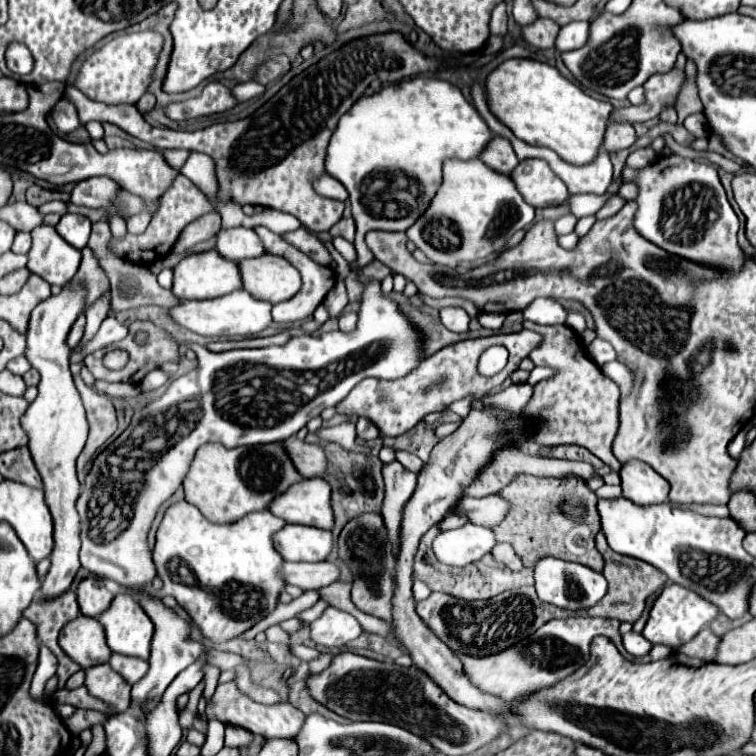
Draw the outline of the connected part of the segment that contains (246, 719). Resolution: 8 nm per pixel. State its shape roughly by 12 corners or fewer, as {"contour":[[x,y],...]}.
{"contour":[[219,684],[203,716],[263,738],[295,738],[305,714]]}

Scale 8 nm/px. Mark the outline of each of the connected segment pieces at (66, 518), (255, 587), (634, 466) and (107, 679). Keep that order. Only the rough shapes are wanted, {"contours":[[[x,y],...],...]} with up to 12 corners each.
{"contours":[[[65,284],[29,318],[41,374],[21,416],[55,524],[41,596],[79,570],[75,460],[89,422],[67,334],[85,292]],[[167,508],[153,562],[203,634],[239,638],[285,590],[269,510]],[[645,462],[619,472],[623,496],[639,506],[663,504],[671,484]],[[109,664],[85,670],[91,696],[125,712],[131,686]]]}

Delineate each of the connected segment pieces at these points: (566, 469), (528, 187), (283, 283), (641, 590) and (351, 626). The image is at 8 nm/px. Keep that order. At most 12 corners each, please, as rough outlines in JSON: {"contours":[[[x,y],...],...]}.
{"contours":[[[499,450],[467,496],[497,494],[519,474],[595,478],[587,462]],[[529,158],[511,172],[535,208],[569,198],[565,182],[545,160]],[[285,258],[239,262],[249,294],[271,304],[293,298],[301,274]],[[597,534],[609,592],[583,616],[635,622],[663,572],[615,554]],[[329,606],[311,640],[339,648],[363,634],[349,612]]]}

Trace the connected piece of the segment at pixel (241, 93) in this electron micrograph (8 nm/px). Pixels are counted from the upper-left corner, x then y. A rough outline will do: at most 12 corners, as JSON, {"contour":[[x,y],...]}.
{"contour":[[257,80],[241,82],[233,88],[239,102],[263,94]]}

